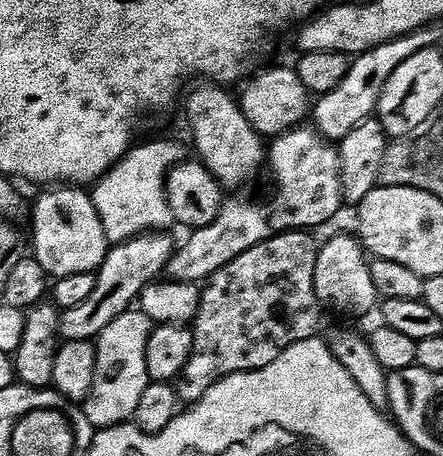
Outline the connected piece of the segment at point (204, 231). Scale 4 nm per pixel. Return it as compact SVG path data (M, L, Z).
M243 198L224 199L214 222L192 229L185 242L174 249L165 264L164 275L179 282L204 282L219 266L227 266L236 254L257 245L272 233L268 210L261 204Z

